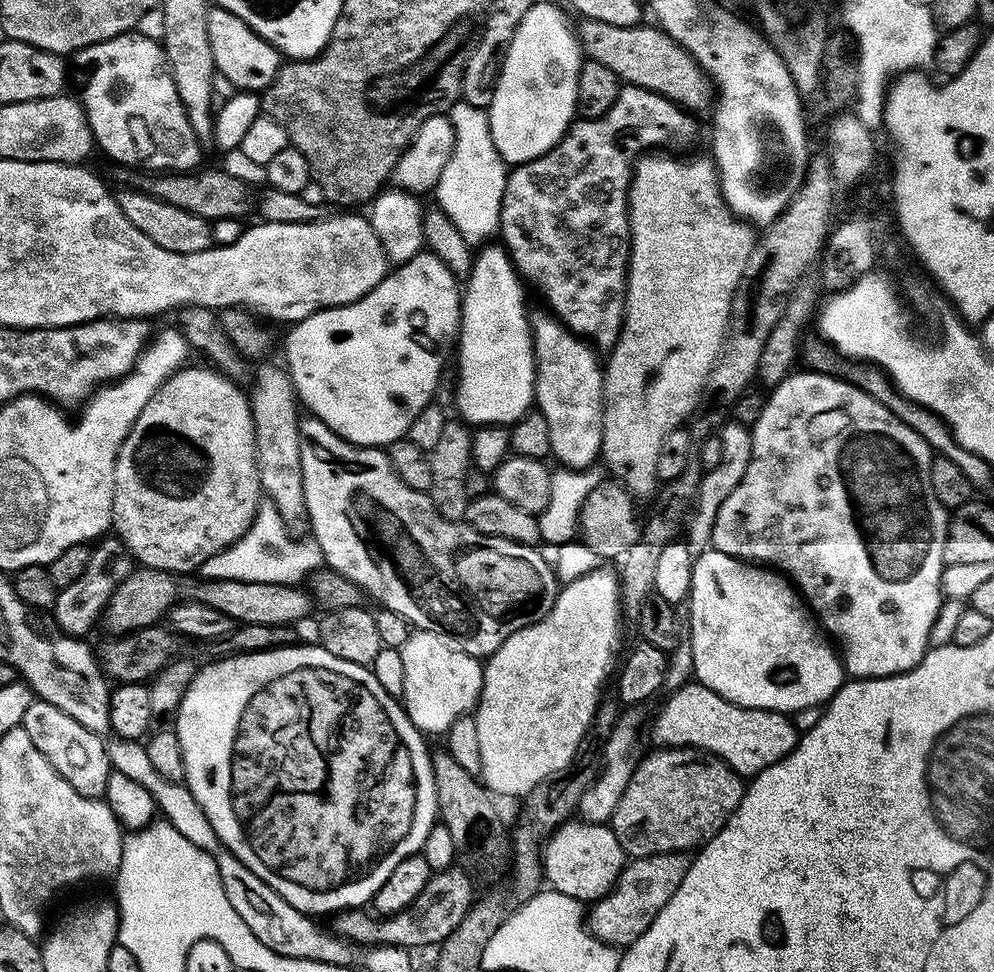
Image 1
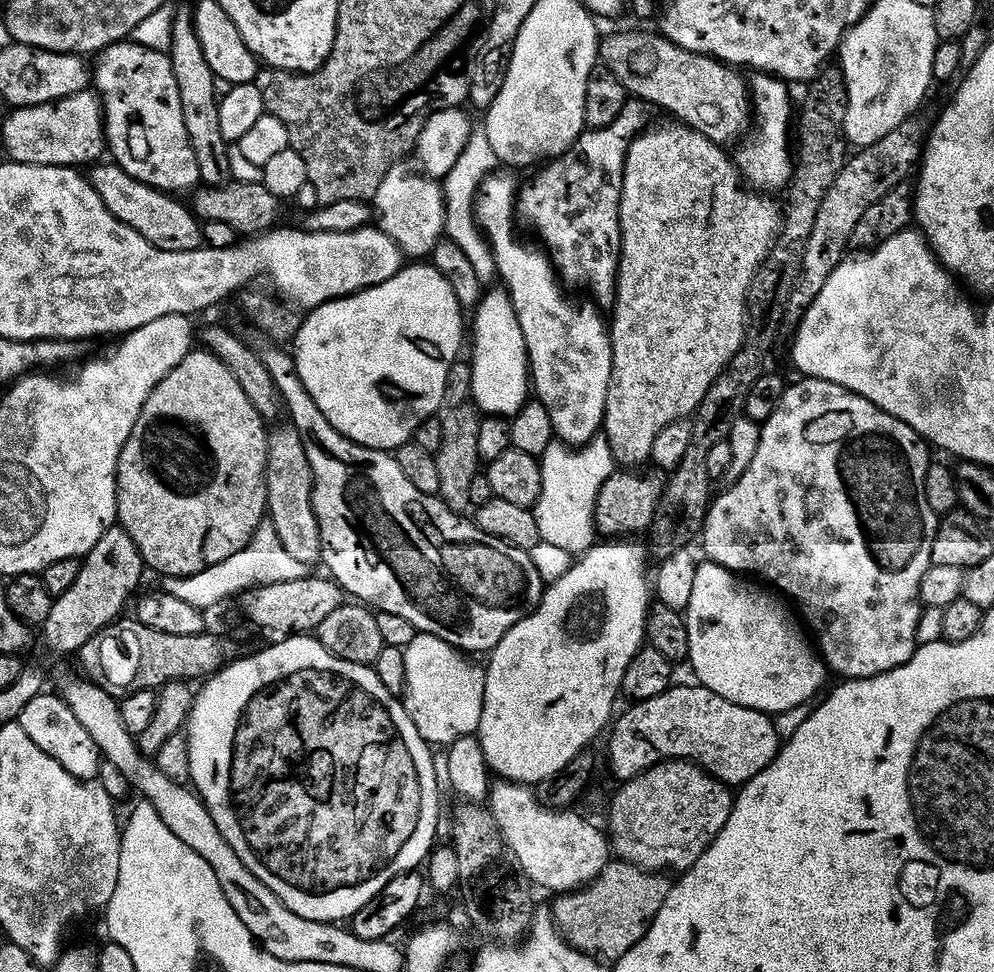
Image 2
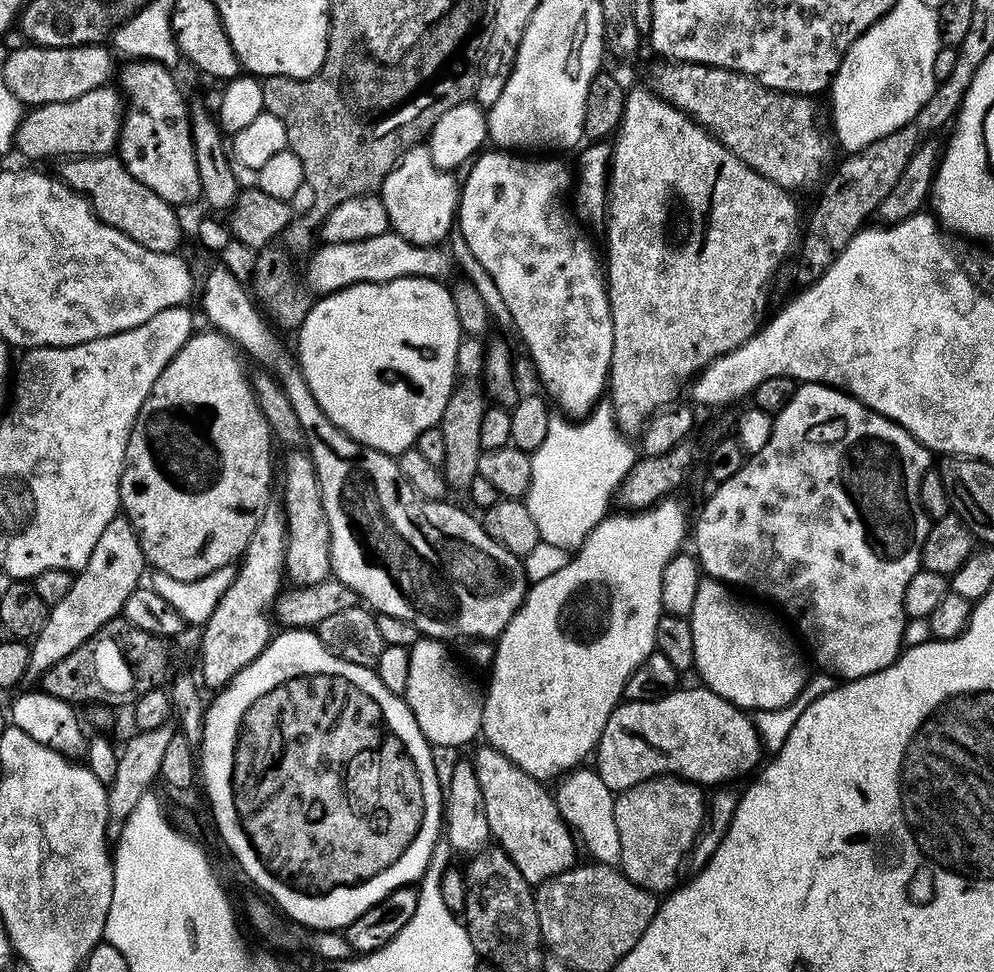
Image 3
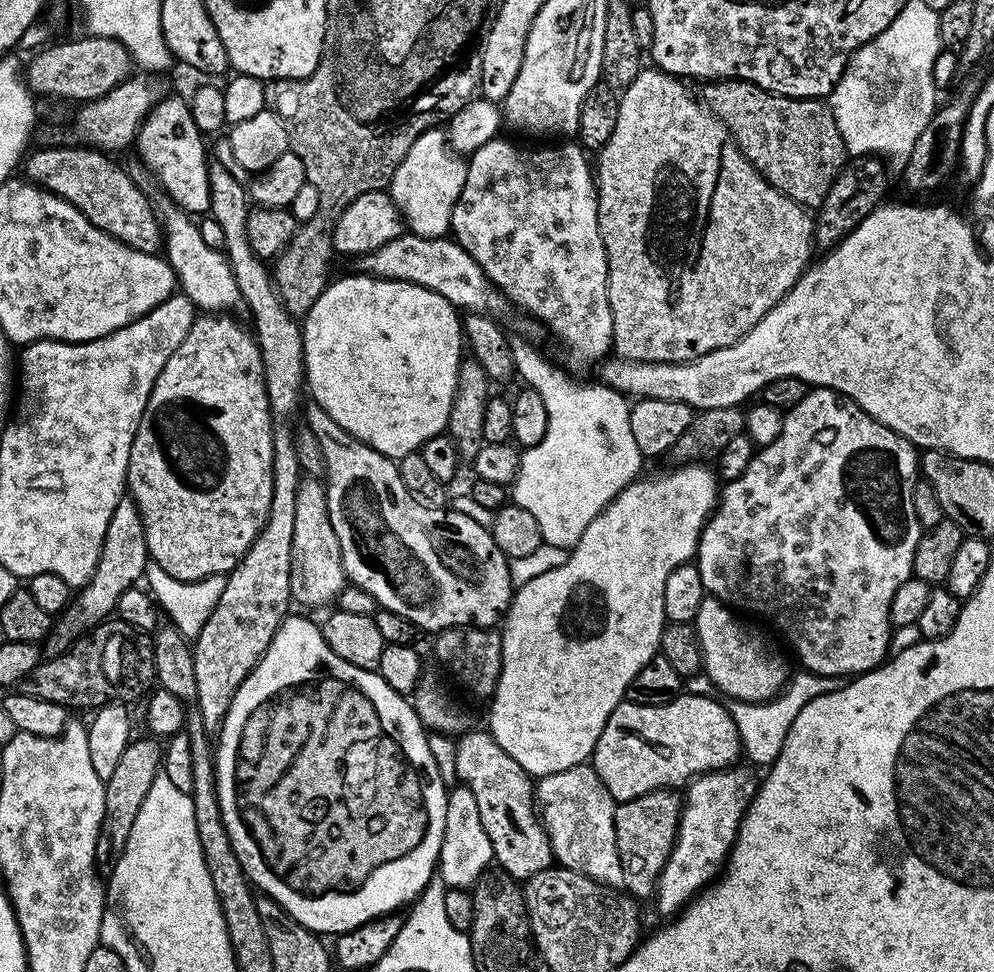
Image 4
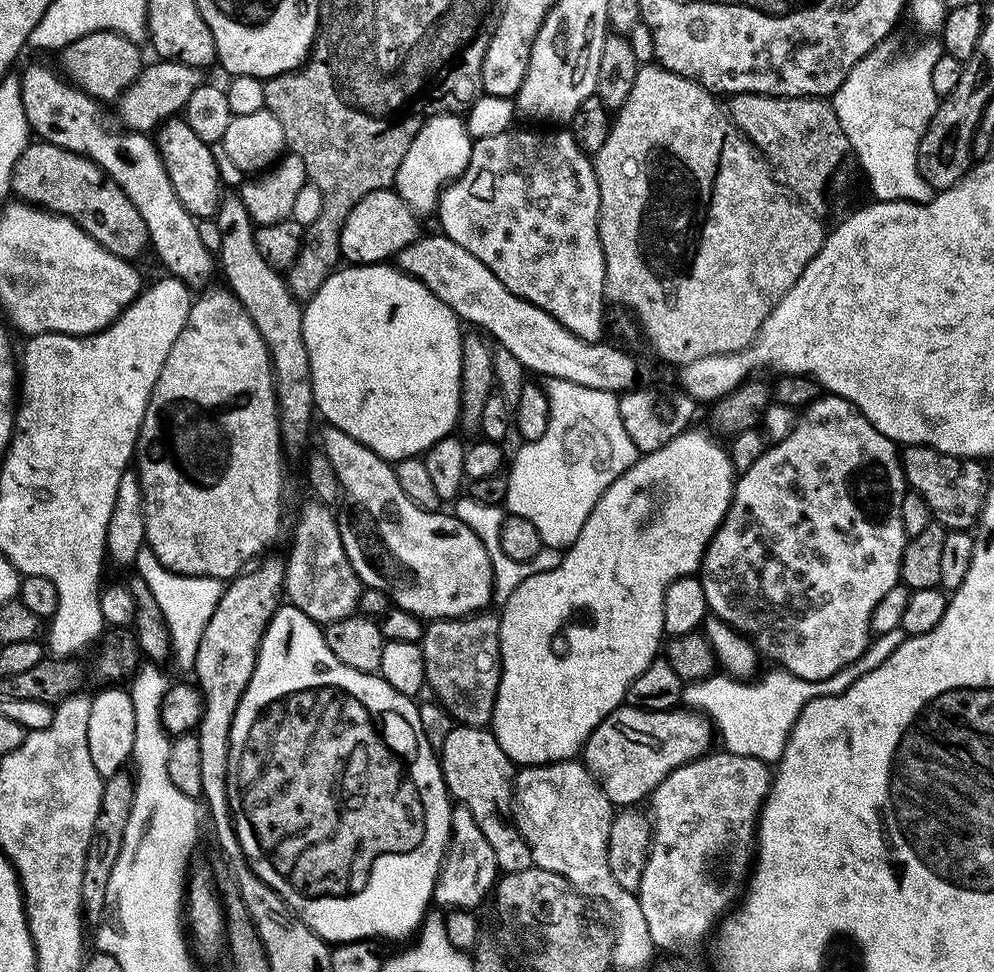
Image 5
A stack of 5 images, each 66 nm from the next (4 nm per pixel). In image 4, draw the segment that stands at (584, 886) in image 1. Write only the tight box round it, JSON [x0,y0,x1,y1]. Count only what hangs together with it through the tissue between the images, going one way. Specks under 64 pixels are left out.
[455,731,554,882]

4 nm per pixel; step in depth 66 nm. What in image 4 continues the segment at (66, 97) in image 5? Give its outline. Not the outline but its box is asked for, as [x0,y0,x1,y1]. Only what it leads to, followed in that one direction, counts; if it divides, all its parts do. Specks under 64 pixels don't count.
[158,202,244,314]

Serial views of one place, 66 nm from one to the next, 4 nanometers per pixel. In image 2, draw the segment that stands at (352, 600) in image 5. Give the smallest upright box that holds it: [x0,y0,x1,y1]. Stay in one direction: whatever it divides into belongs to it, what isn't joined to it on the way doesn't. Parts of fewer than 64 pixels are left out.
[264,426,321,566]

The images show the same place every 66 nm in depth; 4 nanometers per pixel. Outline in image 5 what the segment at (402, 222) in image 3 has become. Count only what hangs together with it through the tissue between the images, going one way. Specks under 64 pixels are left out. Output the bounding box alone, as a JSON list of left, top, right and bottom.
[394,113,474,214]

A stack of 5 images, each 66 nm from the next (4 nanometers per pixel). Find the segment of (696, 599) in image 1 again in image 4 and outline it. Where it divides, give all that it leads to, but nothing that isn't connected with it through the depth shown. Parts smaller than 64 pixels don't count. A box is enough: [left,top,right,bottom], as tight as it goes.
[694,595,790,702]

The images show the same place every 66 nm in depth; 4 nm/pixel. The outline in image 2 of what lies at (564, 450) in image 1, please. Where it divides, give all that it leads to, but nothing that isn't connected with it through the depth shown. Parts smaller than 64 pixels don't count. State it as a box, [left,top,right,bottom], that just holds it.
[475,170,612,446]

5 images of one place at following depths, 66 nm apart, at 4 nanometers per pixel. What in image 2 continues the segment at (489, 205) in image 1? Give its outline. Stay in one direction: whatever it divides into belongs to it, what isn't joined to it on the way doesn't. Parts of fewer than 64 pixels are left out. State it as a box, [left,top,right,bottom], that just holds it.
[441,130,499,286]

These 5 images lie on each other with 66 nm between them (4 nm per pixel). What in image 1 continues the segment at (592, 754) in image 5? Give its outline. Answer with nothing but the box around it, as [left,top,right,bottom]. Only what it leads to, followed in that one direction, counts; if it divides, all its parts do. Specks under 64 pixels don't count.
[652,682,797,778]

